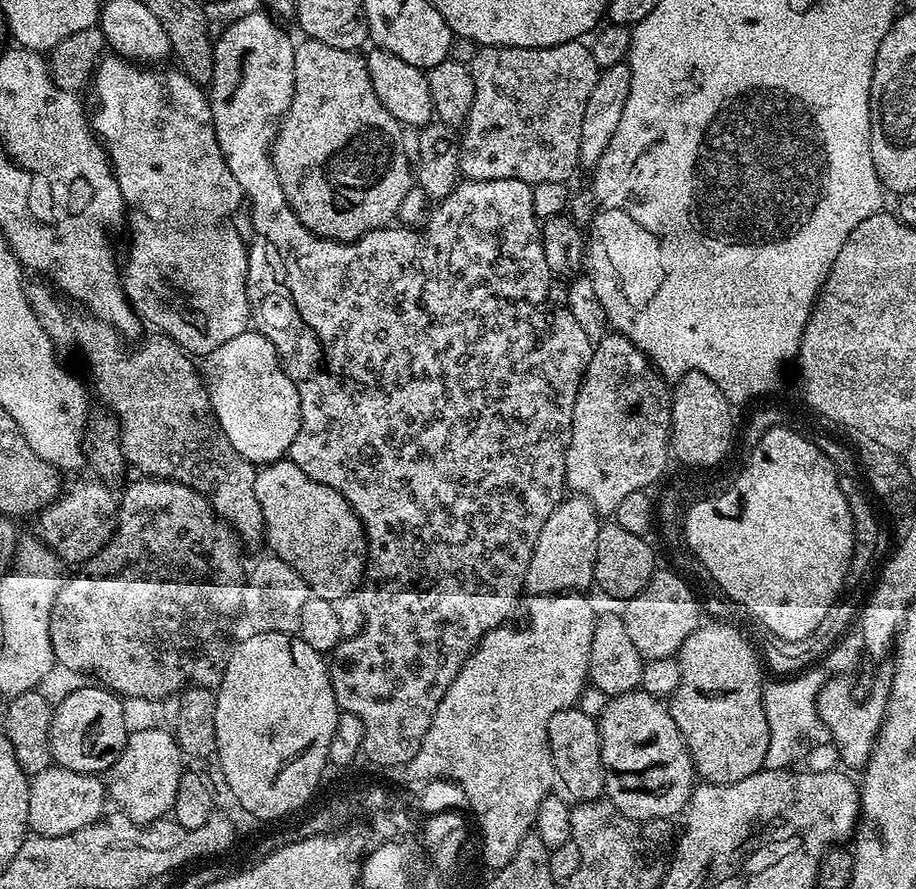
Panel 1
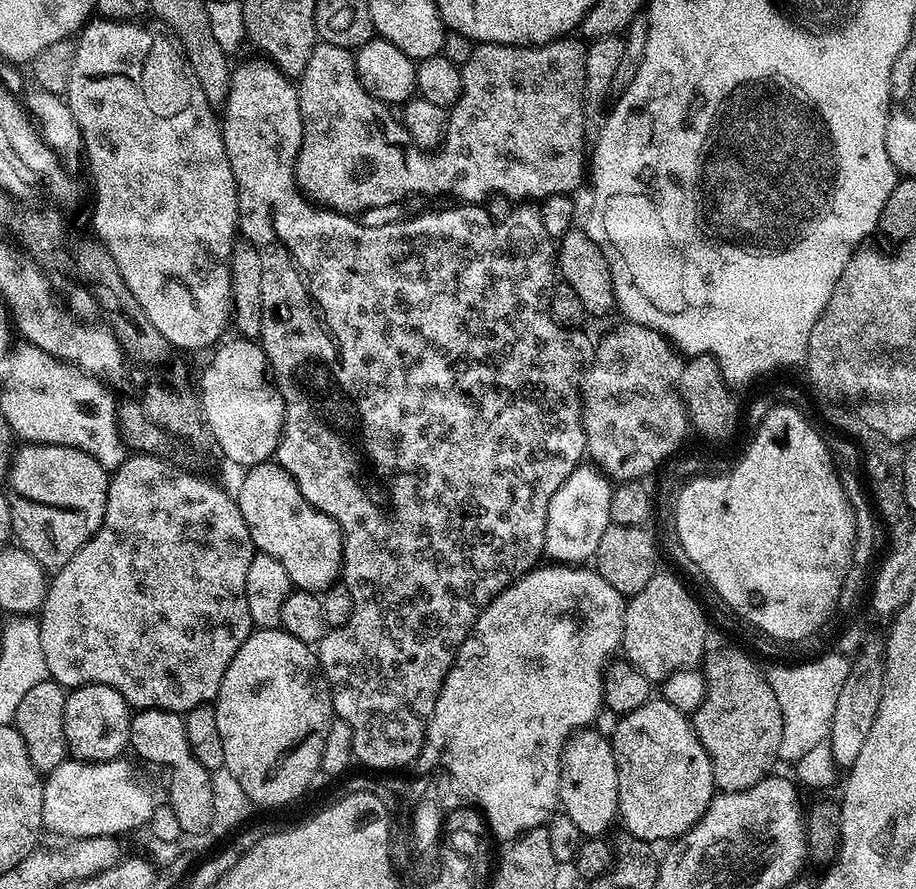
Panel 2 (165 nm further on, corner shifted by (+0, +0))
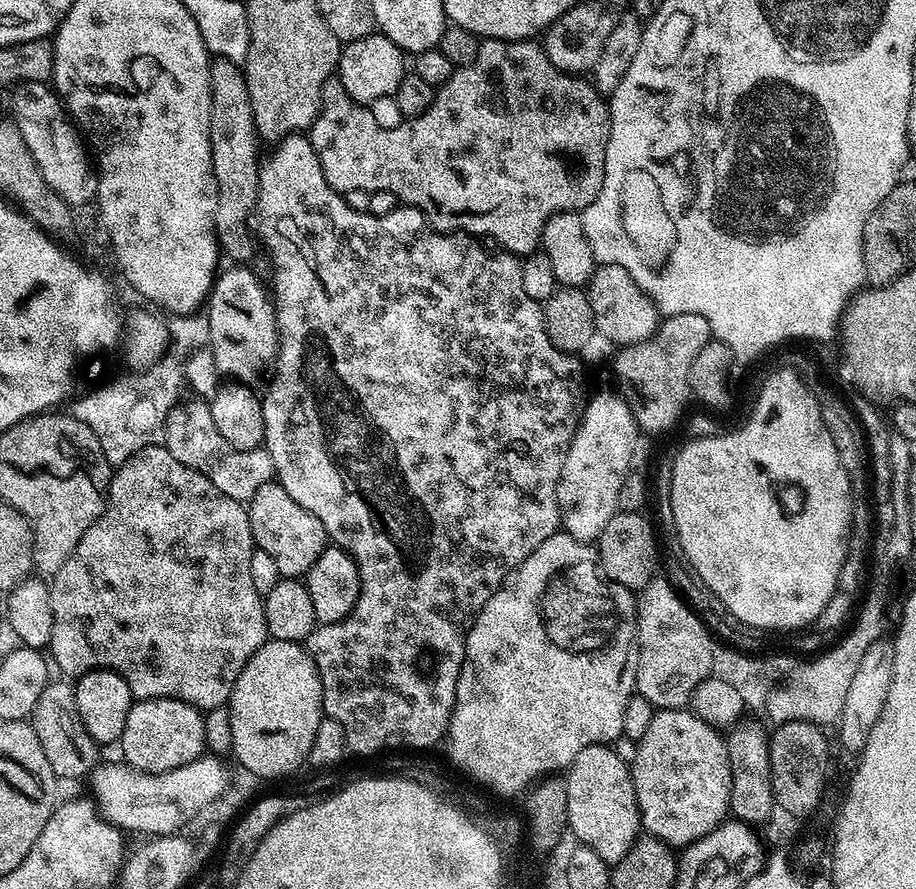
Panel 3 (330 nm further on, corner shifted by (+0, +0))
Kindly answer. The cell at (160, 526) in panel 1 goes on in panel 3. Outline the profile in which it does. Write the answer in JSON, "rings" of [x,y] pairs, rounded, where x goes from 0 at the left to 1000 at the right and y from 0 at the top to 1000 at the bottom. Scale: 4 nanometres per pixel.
{"rings":[[[178,498],[162,499],[142,515],[138,515],[138,520],[130,522],[123,530],[122,541],[118,544],[114,577],[105,584],[103,592],[98,592],[98,596],[94,596],[94,601],[90,601],[90,610],[85,610],[85,614],[81,614],[81,623],[76,623],[72,632],[68,632],[68,641],[63,641],[63,646],[56,649],[52,672],[57,678],[57,712],[52,729],[60,755],[62,751],[63,755],[71,756],[66,757],[71,762],[86,763],[104,751],[115,751],[128,756],[135,764],[148,787],[186,785],[198,787],[219,799],[246,795],[255,776],[260,758],[264,758],[269,745],[273,745],[275,737],[294,719],[288,677],[277,664],[277,654],[273,647],[273,628],[278,620],[281,614],[273,596],[270,570],[263,564],[242,556],[242,552],[229,542],[229,538],[223,537],[216,529],[210,529],[194,520]]]}

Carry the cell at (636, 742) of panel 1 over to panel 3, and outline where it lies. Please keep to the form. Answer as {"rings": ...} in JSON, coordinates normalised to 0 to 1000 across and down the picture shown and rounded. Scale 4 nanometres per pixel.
{"rings":[[[745,796],[713,800],[705,826],[701,826],[701,830],[694,834],[694,847],[688,856],[688,863],[699,925],[706,939],[716,940],[730,952],[750,952],[791,926],[797,913],[799,888],[795,838],[791,829],[783,820],[766,812],[766,808],[762,808],[759,801]]]}

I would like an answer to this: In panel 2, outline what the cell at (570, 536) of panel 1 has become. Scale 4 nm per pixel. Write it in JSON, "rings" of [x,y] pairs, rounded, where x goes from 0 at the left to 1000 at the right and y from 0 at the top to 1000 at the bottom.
{"rings":[[[634,524],[609,547],[605,560],[600,560],[600,574],[596,583],[596,610],[594,611],[594,625],[599,631],[633,637],[645,631],[653,619],[653,610],[657,610],[657,601],[662,601],[664,591],[668,588],[666,583],[666,560],[670,548],[669,541],[655,526],[651,524]]]}

